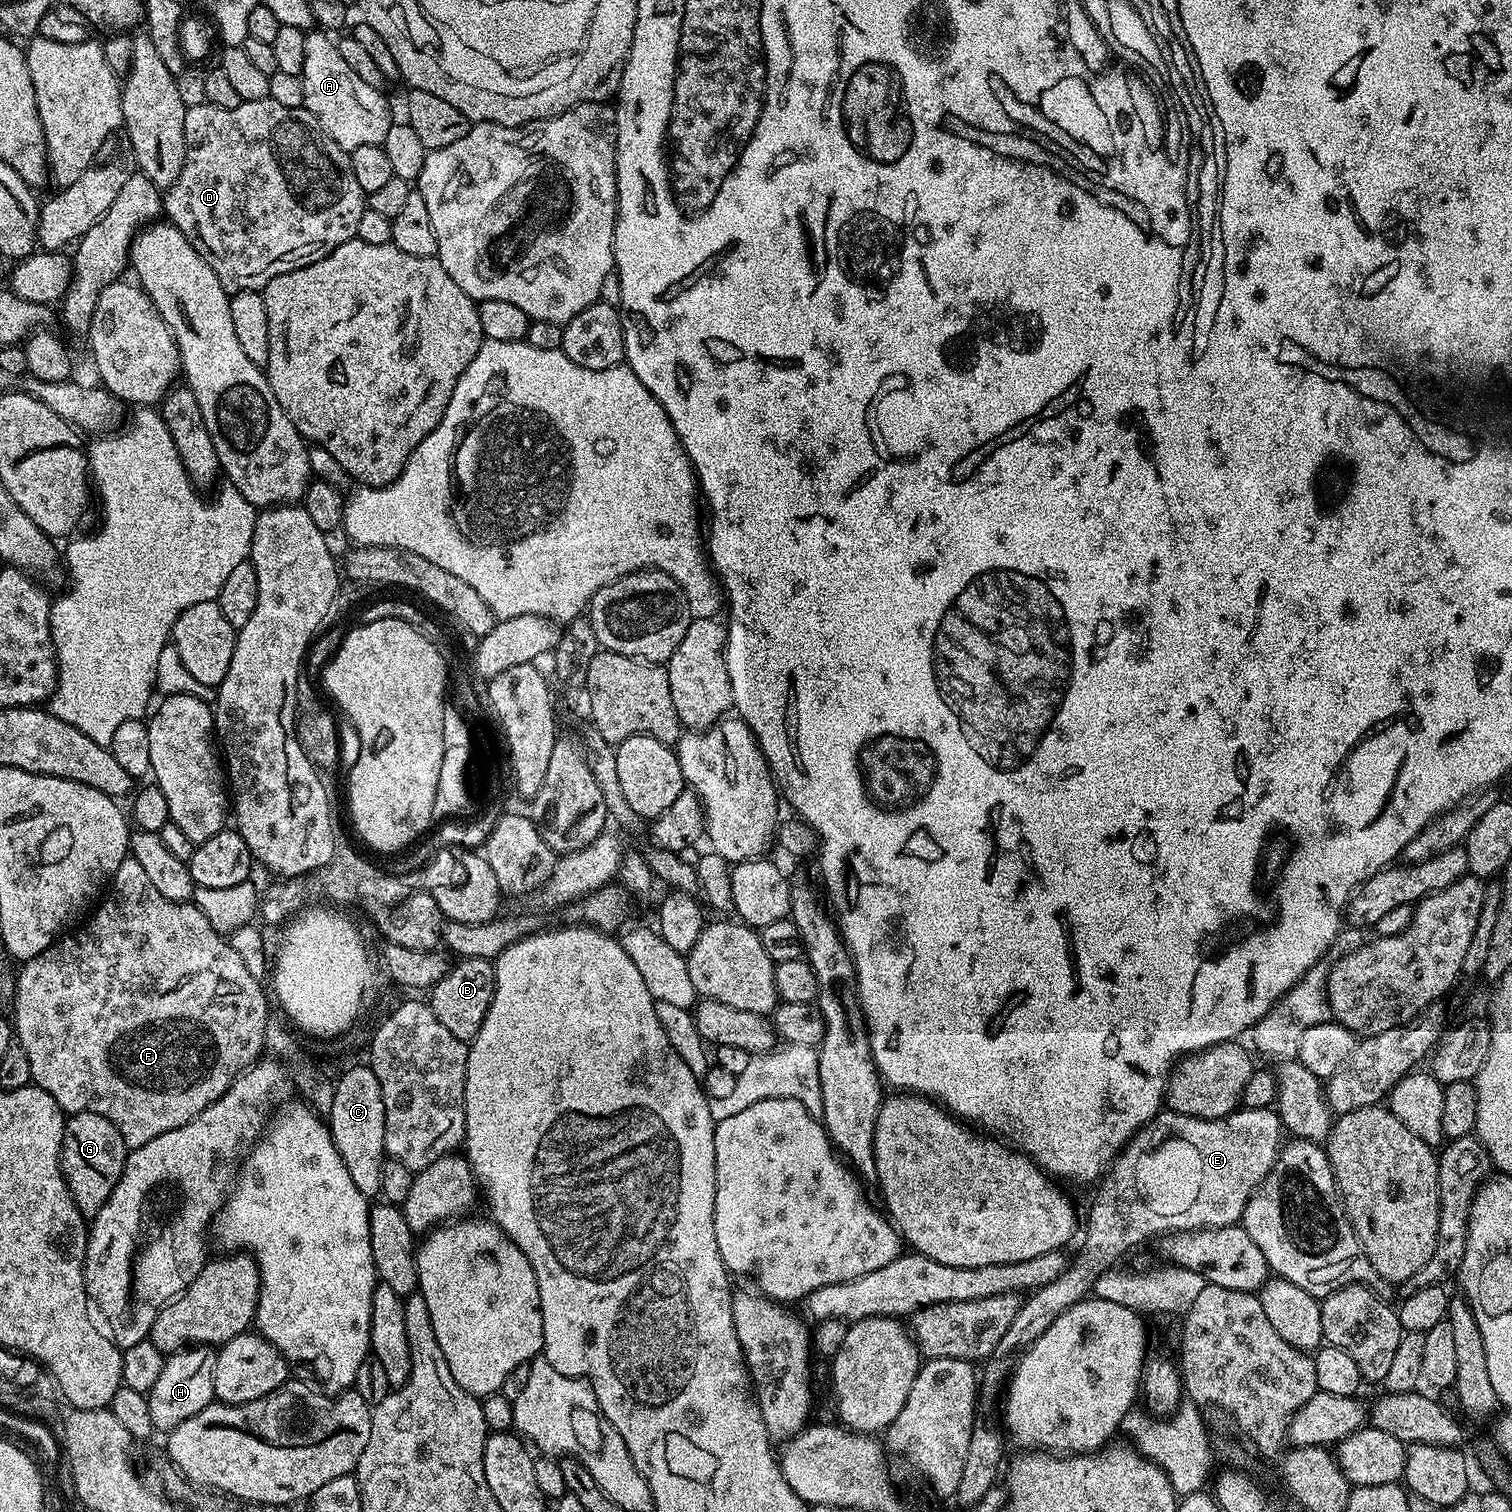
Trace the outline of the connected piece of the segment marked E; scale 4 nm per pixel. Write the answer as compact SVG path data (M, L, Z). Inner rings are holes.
M1241 1107L1217 1120L1183 1116L1171 1110L1157 1112L1156 1117L1129 1140L1099 1181L1096 1201L1086 1219L1086 1226L1092 1229L1092 1244L1104 1248L1104 1252L1116 1252L1123 1257L1127 1248L1143 1240L1155 1241L1174 1232L1239 1225L1248 1199L1274 1166L1282 1147L1280 1132L1280 1113L1272 1108Z

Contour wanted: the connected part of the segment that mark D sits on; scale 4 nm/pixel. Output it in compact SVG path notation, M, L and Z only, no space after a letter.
M242 100L238 106L223 108L204 103L202 106L194 106L184 113L184 137L186 138L186 158L182 162L182 174L178 174L178 182L166 189L163 193L163 215L167 217L175 228L182 230L182 234L192 243L194 250L202 254L204 261L218 274L218 282L222 282L224 289L234 292L255 292L263 290L270 282L270 278L278 278L278 274L286 274L290 270L298 270L302 266L310 266L326 254L333 252L338 246L342 246L348 240L356 239L358 230L358 218L362 218L366 207L366 193L358 181L354 178L354 170L350 170L350 158L347 152L343 152L318 126L314 114L302 108L282 106L273 100Z

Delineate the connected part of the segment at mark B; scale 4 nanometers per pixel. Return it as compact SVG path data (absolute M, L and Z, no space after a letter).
M460 958L449 967L447 974L430 989L426 996L428 1007L434 1010L434 1018L454 1034L454 1038L471 1042L482 1030L482 1022L490 1010L490 1002L496 989L496 965L482 958Z

